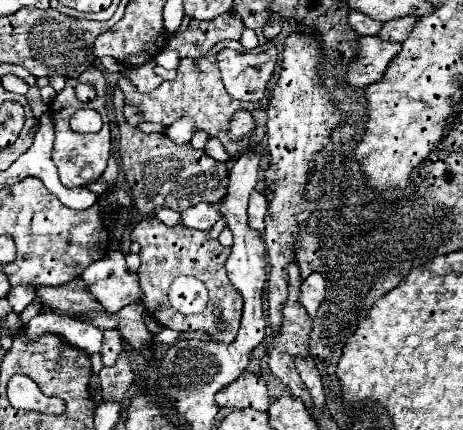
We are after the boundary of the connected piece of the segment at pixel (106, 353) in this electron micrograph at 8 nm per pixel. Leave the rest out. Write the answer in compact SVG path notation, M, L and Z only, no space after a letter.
M106 330L104 332L104 342L102 342L102 364L104 366L112 366L118 358L118 352L122 350L122 336L118 330Z

